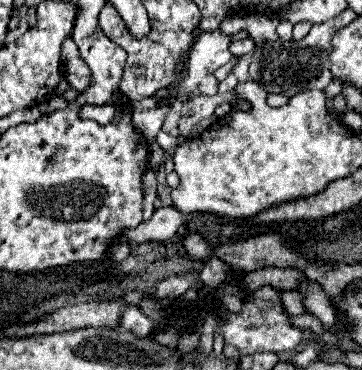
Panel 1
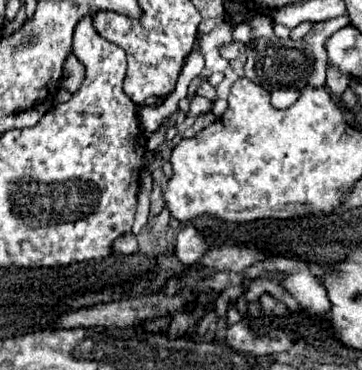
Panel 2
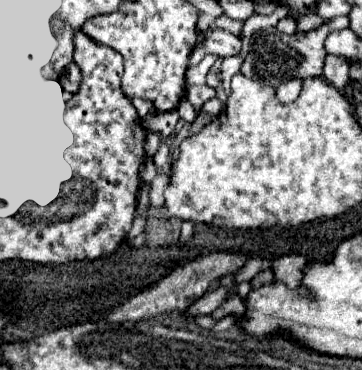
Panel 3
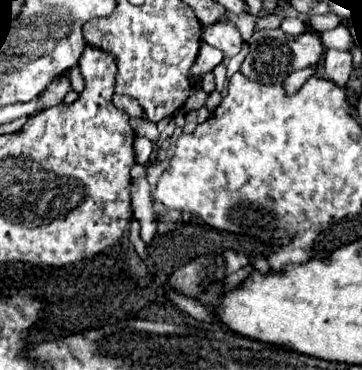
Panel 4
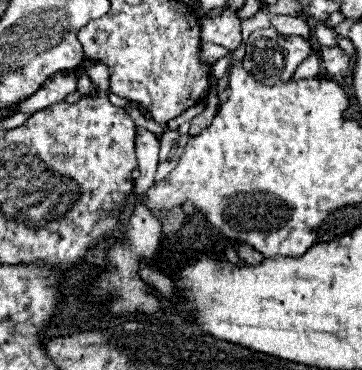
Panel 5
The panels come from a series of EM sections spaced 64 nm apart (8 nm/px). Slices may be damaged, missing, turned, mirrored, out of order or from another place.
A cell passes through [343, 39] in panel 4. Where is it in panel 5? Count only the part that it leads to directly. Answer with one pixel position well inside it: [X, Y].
[327, 38]

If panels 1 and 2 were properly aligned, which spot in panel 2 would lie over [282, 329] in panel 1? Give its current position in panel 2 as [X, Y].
[284, 330]

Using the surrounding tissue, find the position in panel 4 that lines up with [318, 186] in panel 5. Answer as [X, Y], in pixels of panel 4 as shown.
[320, 192]

